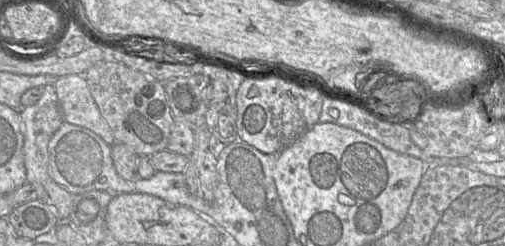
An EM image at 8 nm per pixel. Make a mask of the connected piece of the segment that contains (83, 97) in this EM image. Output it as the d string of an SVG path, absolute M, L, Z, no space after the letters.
M84 75L62 76L56 79L54 87L65 122L93 131L110 146L117 143L91 95Z

